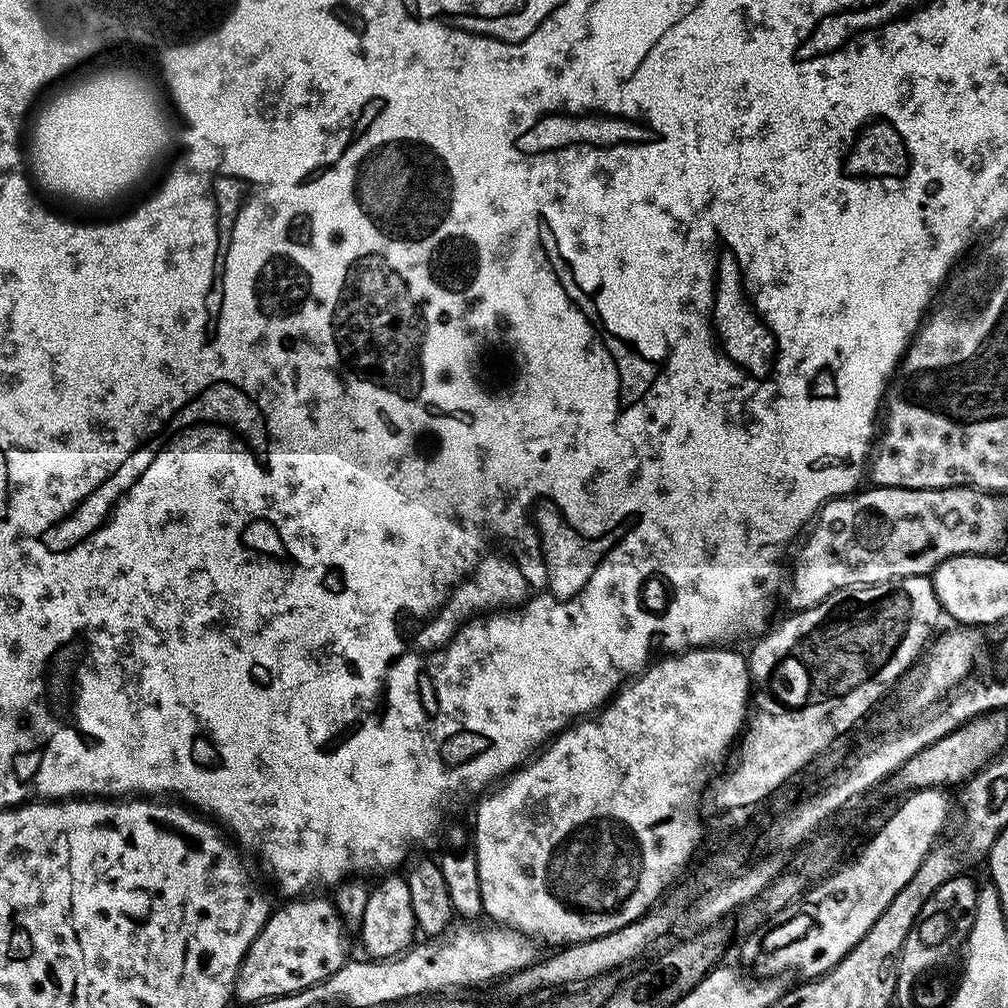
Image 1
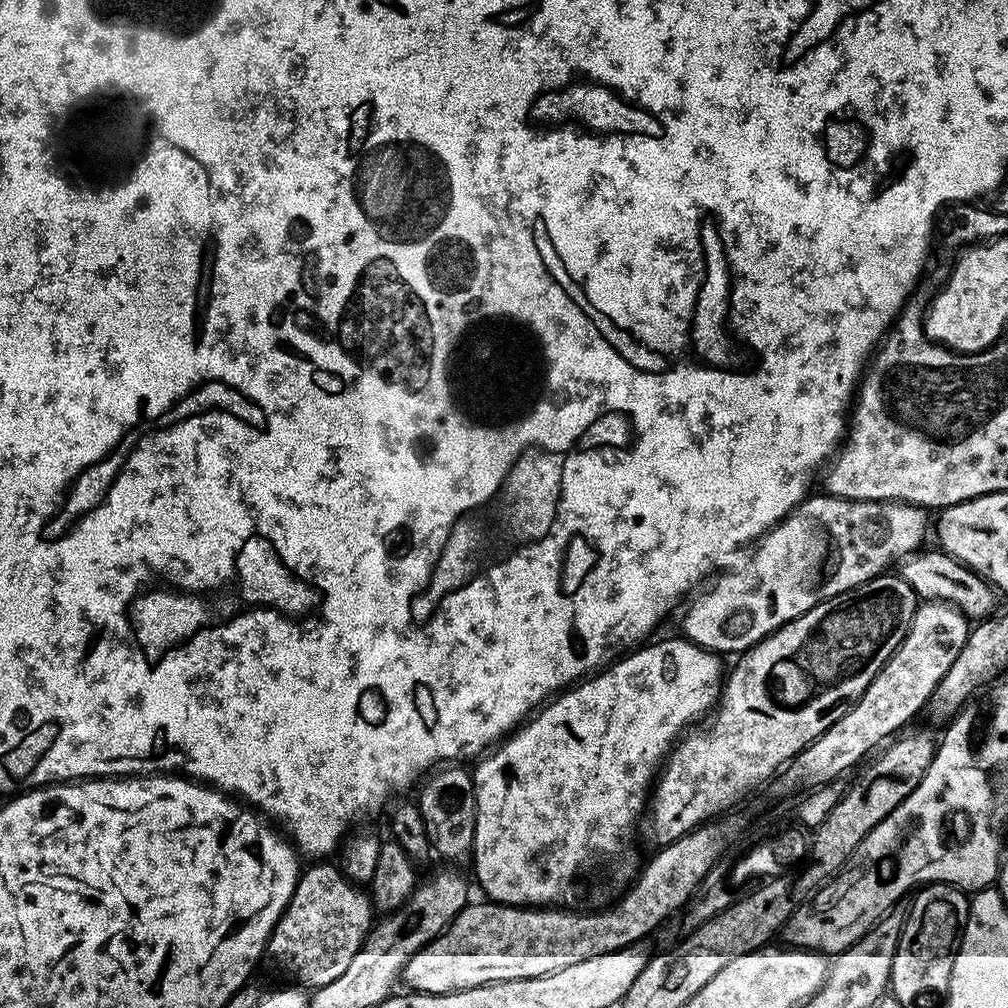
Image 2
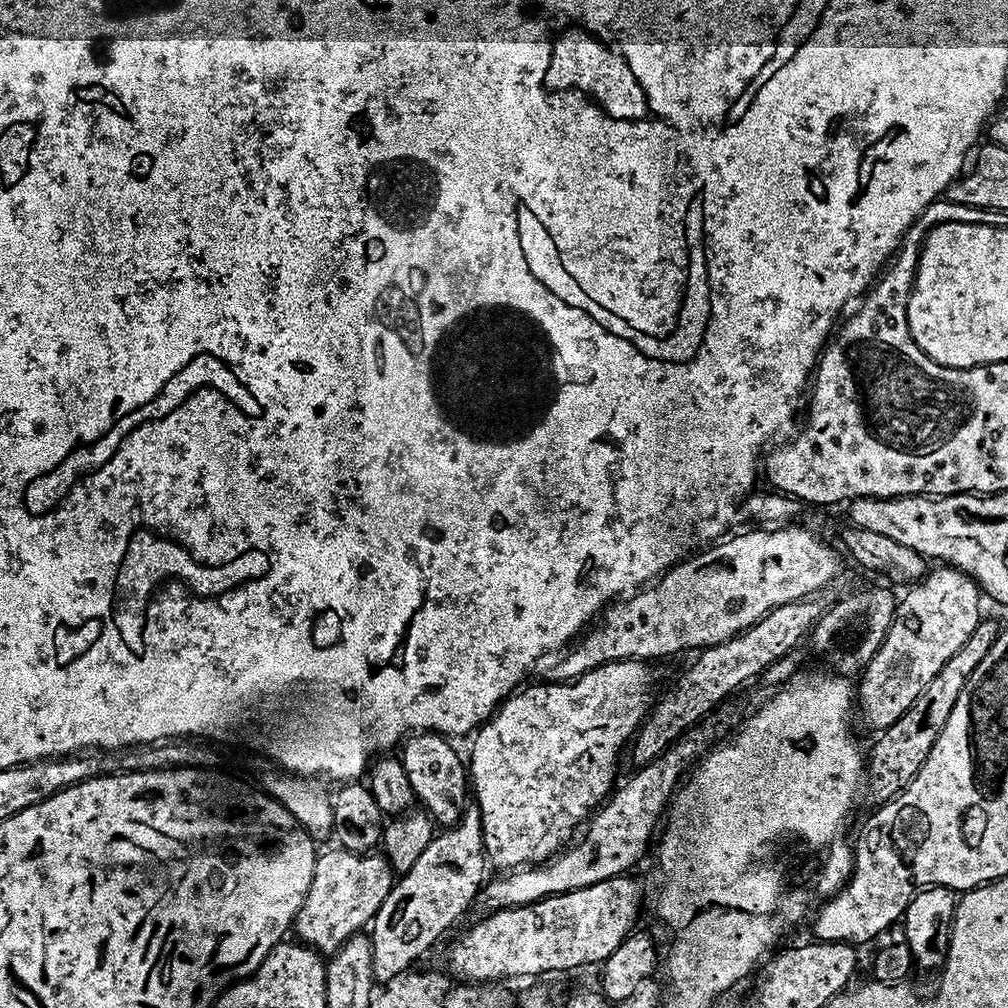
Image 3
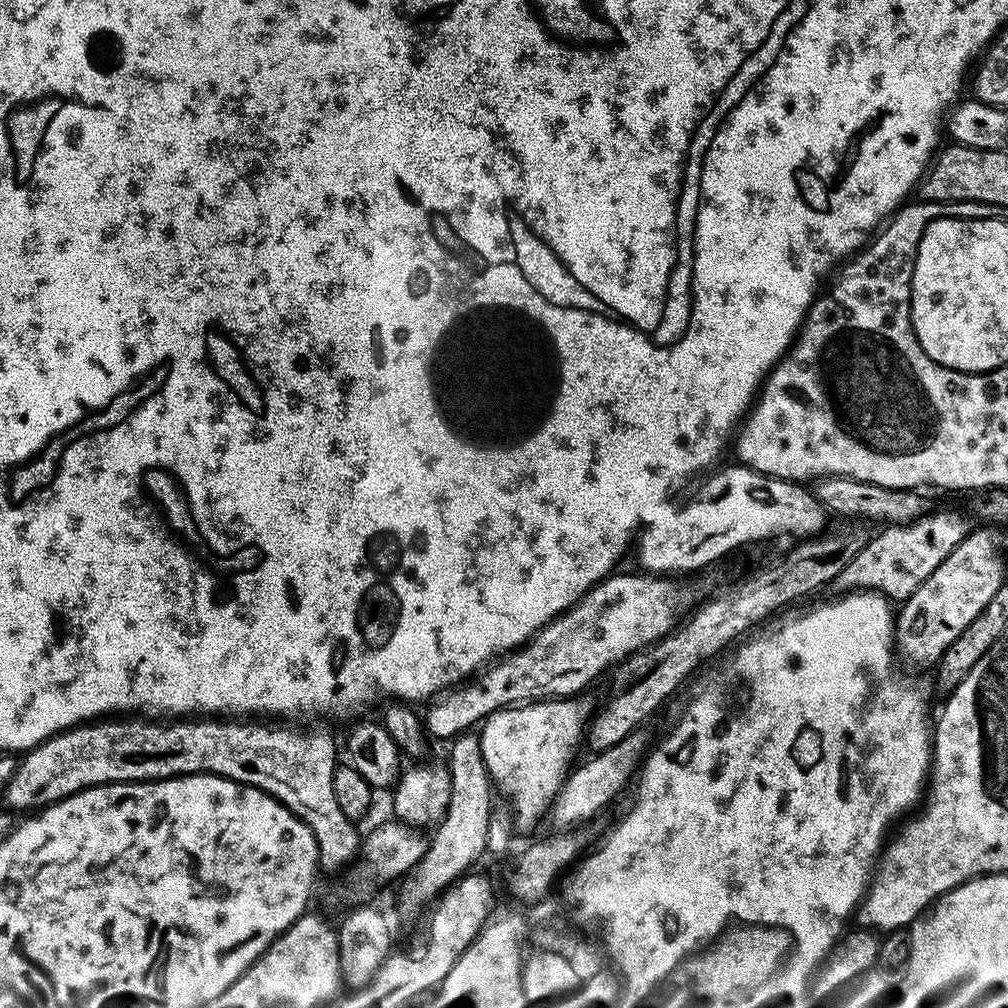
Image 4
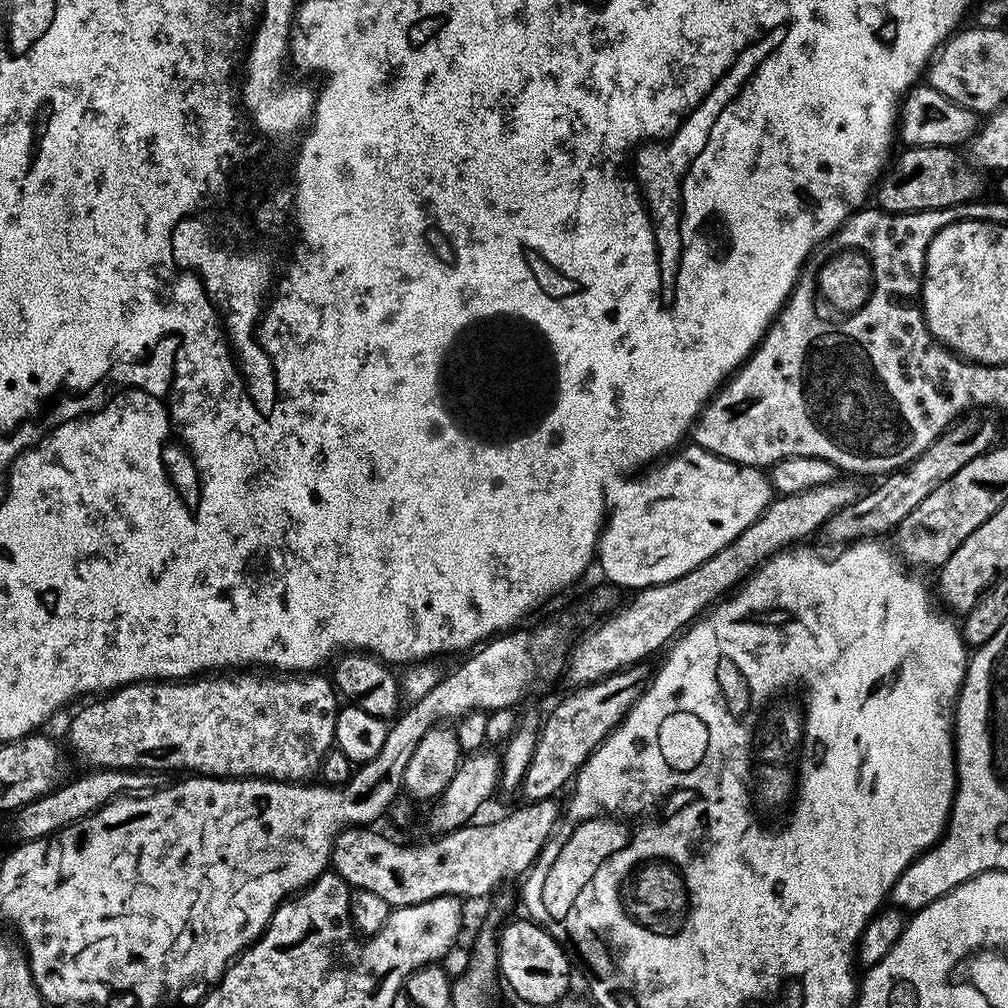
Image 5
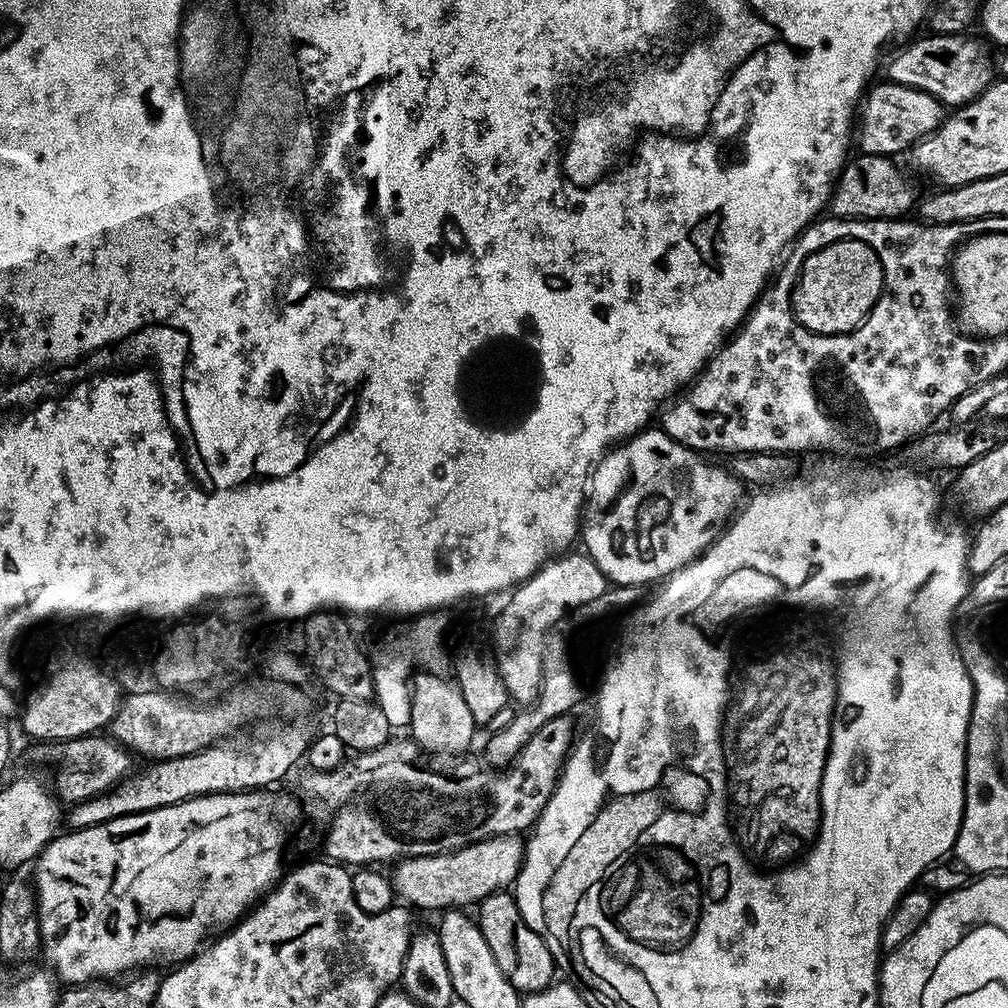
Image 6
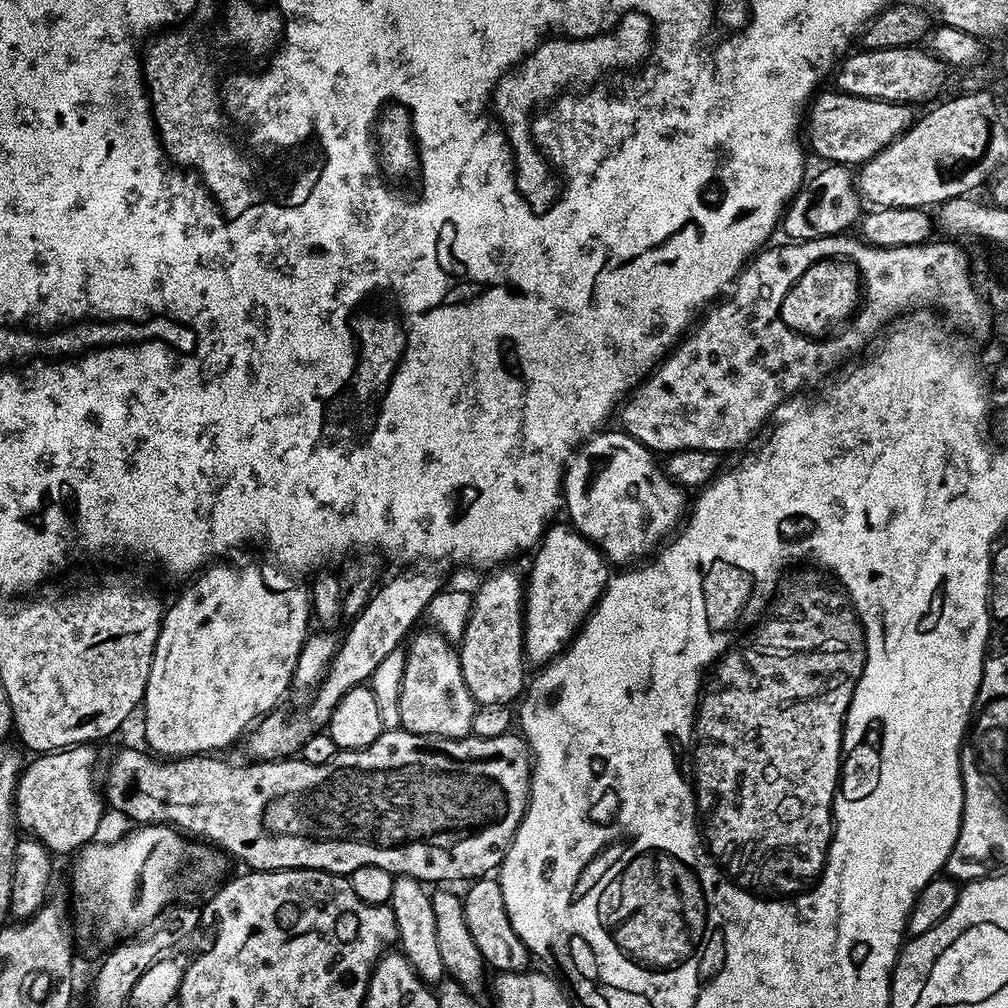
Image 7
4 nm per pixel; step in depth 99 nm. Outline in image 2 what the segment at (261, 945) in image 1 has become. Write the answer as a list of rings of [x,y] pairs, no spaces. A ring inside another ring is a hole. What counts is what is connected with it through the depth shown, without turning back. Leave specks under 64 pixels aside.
[[[316,862],[313,868],[305,867],[300,874],[300,880],[296,883],[296,893],[290,898],[290,902],[286,906],[286,910],[278,918],[278,922],[274,926],[274,930],[270,934],[268,939],[268,947],[266,949],[267,959],[272,959],[272,964],[281,972],[284,976],[293,976],[297,985],[303,986],[308,990],[315,990],[326,986],[330,982],[334,982],[338,978],[342,978],[342,974],[346,974],[346,970],[350,966],[350,961],[353,960],[354,954],[358,954],[358,950],[363,946],[364,939],[367,938],[368,933],[372,931],[374,927],[374,905],[370,899],[367,891],[361,890],[357,885],[353,884],[351,880],[344,877],[343,872],[340,871],[339,867],[332,862]]]

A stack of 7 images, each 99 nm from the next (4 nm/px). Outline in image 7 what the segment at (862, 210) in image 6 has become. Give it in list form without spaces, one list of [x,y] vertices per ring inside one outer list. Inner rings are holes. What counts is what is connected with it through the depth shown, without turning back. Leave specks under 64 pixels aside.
[[[847,164],[823,165],[821,172],[807,177],[801,184],[799,192],[792,198],[791,204],[784,210],[782,217],[782,232],[789,241],[801,244],[827,236],[839,236],[855,229],[862,215],[862,197],[858,187],[857,177]]]

